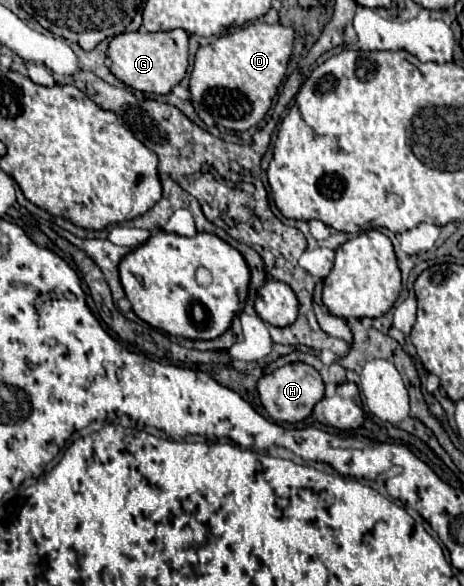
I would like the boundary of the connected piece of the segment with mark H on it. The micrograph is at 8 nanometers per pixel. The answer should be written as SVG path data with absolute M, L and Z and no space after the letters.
M286 364L282 368L278 368L272 374L266 374L260 382L258 382L258 392L260 392L260 400L266 408L266 412L272 416L274 422L302 422L304 418L308 418L316 406L316 402L320 402L320 398L324 398L324 382L320 378L320 374L308 366L308 364Z

